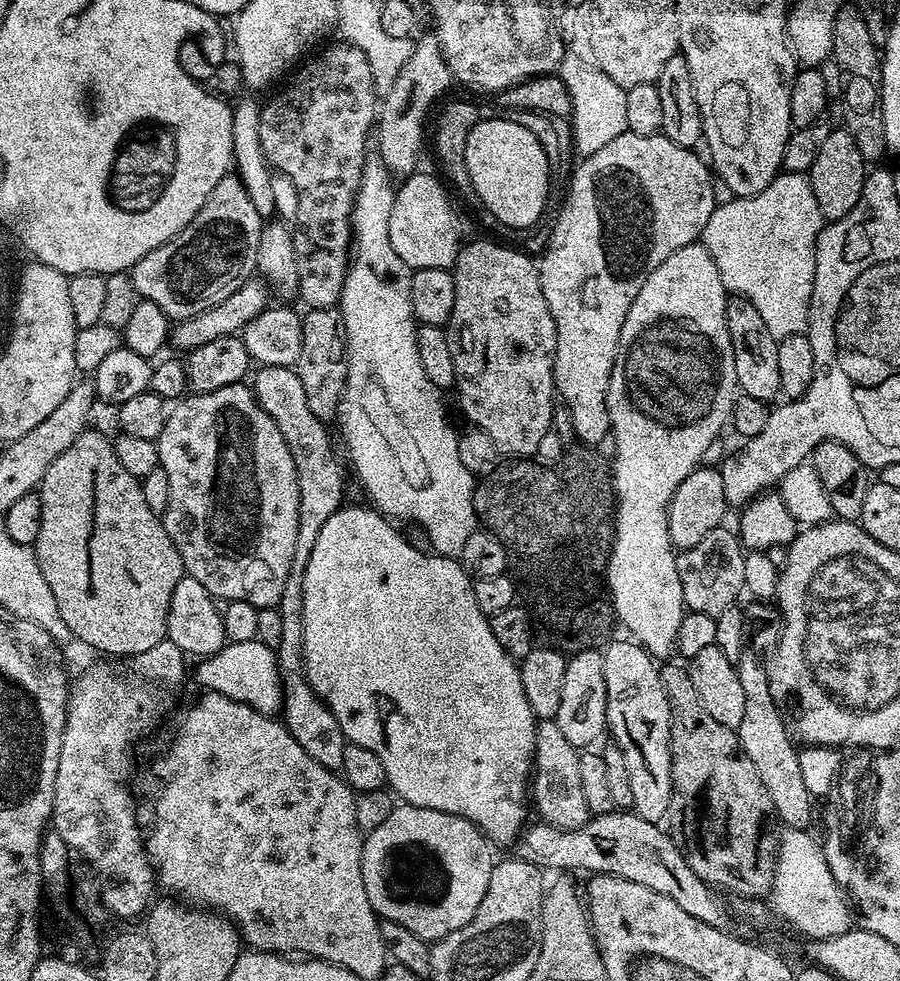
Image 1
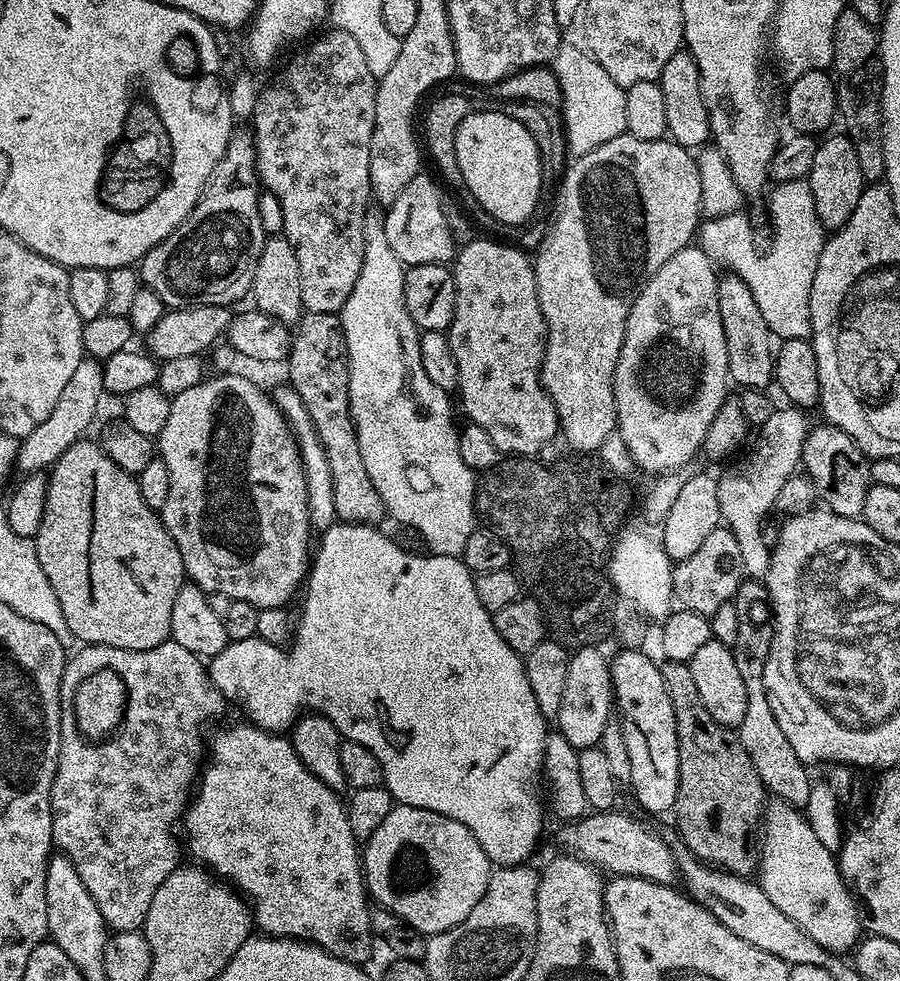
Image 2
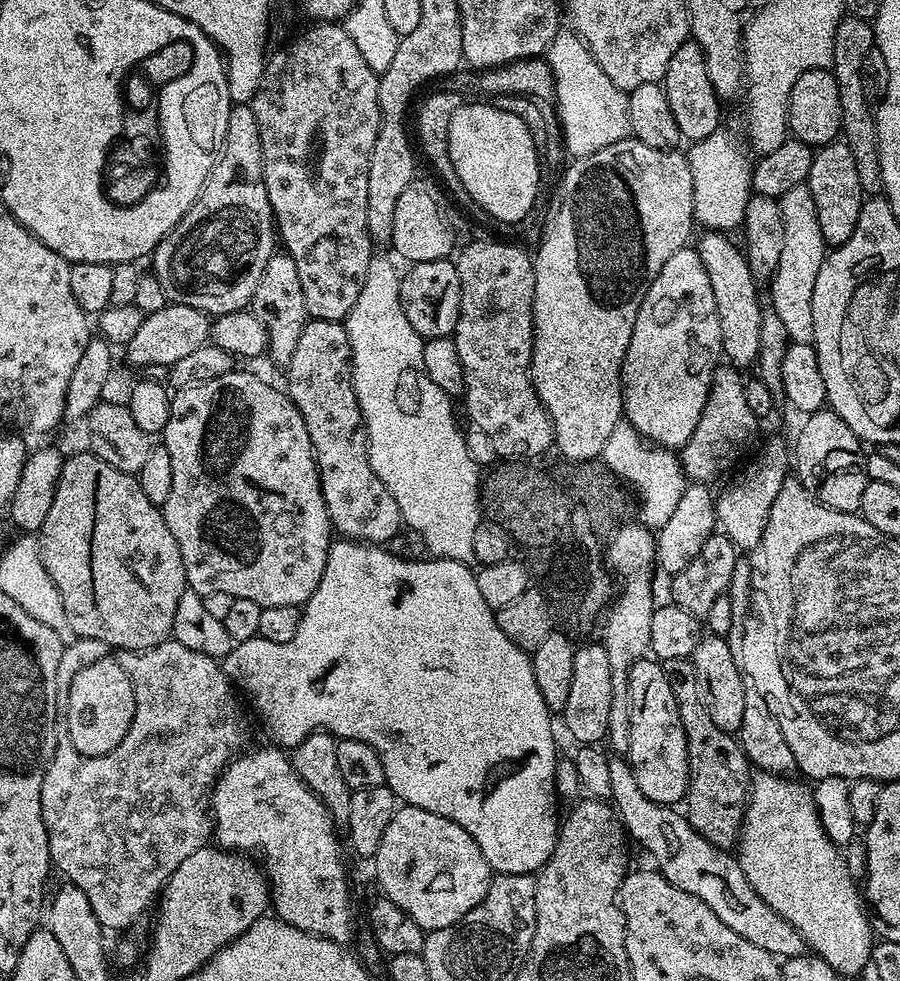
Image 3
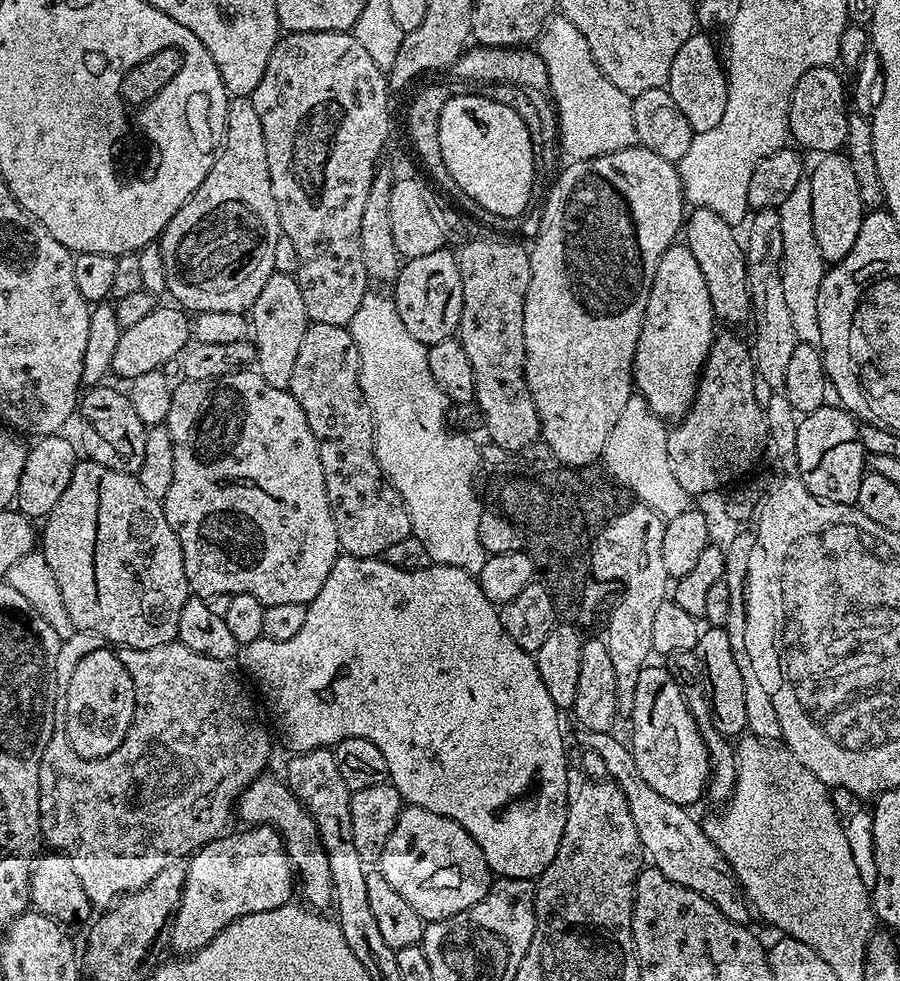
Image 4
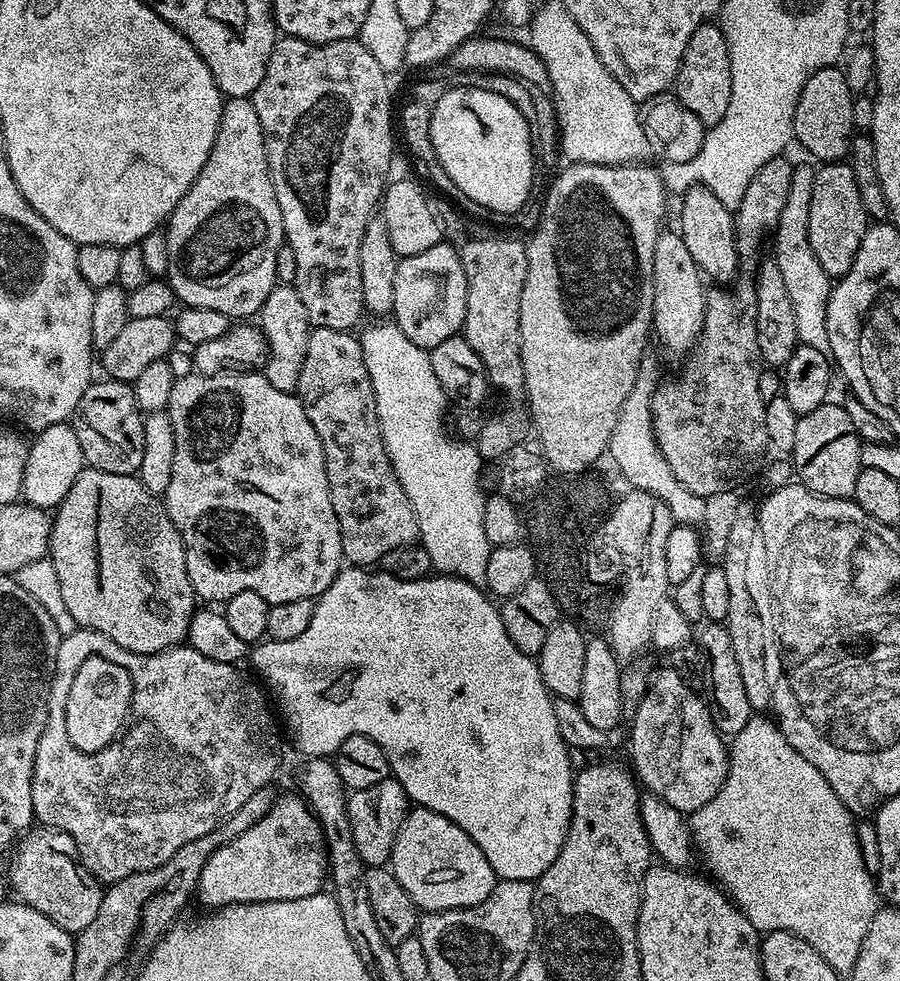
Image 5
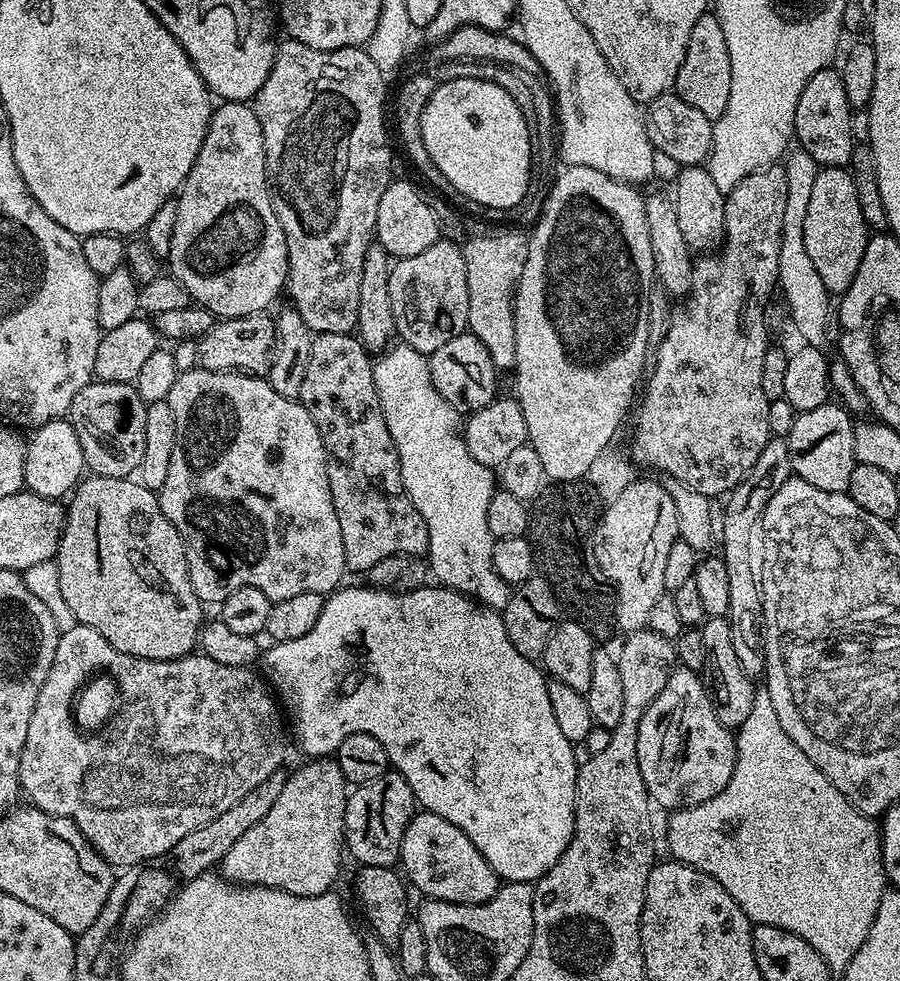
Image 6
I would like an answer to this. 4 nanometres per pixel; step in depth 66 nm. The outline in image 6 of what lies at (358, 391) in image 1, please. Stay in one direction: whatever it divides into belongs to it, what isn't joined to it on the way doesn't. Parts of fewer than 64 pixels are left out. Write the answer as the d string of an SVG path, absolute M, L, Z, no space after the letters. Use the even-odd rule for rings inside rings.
M403 342L381 351L374 360L374 386L398 450L403 491L414 502L428 527L427 561L437 585L503 610L510 585L494 570L490 526L486 526L488 494L498 488L494 472L476 462L457 426L458 413L438 394L430 378L428 356Z

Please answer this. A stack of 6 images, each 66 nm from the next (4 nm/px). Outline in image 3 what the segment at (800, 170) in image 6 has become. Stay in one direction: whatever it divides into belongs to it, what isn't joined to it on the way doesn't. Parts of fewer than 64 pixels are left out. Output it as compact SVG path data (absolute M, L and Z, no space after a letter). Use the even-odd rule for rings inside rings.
M807 183L794 186L779 201L784 219L785 242L782 246L780 264L770 277L772 284L771 311L776 312L786 328L789 341L794 344L812 344L814 334L814 282L826 255L826 245L822 238L822 226L818 226L818 210L814 210L814 198Z

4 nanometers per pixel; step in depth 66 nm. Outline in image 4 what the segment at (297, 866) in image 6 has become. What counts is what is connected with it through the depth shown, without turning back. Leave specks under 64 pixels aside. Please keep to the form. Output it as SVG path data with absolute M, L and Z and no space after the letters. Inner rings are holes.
M248 826L243 830L245 832L236 832L233 836L217 836L203 848L196 849L187 861L182 898L170 925L170 944L180 951L177 953L196 952L240 917L246 914L262 914L266 910L278 910L278 906L293 899L294 869L284 850L284 839L279 832L267 826Z

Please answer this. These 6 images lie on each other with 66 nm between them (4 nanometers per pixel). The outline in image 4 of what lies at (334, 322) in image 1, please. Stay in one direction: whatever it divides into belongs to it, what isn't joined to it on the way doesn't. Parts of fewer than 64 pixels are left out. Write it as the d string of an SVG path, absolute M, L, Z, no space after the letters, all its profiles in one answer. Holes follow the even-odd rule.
M309 323L287 389L302 406L320 444L326 498L330 498L341 553L383 557L390 546L412 535L412 523L404 499L378 466L374 418L360 385L358 346L354 346L351 331L338 325Z

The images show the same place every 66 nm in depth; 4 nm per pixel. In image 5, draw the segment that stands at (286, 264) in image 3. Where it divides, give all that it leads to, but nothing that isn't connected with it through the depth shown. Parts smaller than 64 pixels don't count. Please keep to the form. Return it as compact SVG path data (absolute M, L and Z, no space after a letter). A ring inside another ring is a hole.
M280 282L270 290L270 298L266 298L258 313L258 327L268 342L268 358L263 365L262 375L270 382L270 386L295 393L298 374L302 374L302 362L306 362L308 335L314 331L295 286Z

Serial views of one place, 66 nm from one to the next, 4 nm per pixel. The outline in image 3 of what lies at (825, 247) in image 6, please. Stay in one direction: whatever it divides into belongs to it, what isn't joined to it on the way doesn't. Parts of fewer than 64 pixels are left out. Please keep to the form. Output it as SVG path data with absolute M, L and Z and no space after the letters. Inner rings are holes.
M833 142L815 149L806 183L814 198L814 210L818 210L818 226L822 226L825 245L846 242L846 238L854 234L854 226L858 226L858 214L866 199L858 182L858 170L854 170L854 154L850 154L850 146Z

